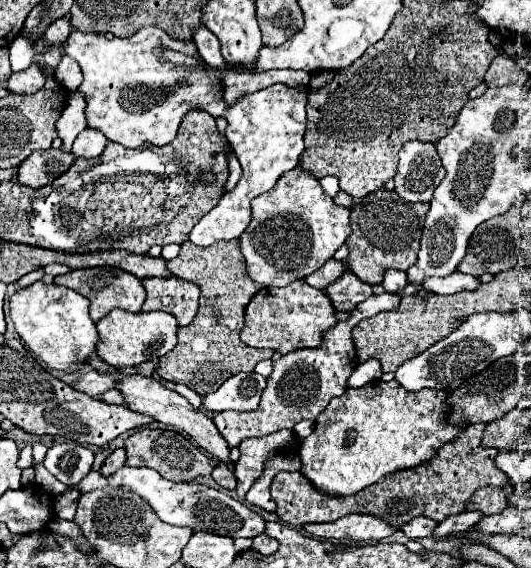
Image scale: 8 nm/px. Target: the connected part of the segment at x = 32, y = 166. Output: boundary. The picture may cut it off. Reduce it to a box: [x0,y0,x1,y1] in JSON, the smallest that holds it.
[18,149,74,189]

